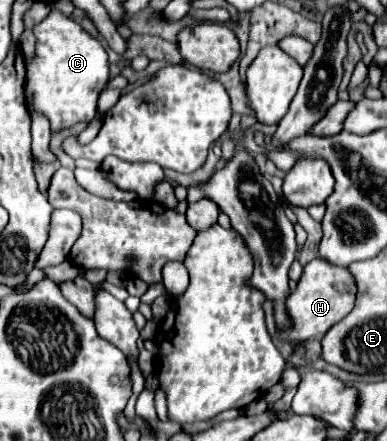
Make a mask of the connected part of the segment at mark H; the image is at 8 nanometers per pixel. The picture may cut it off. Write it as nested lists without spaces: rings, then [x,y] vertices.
[[[318,256],[304,266],[304,274],[298,282],[298,288],[290,294],[290,300],[286,302],[290,308],[290,316],[294,316],[294,328],[290,328],[290,332],[278,332],[278,338],[288,344],[290,340],[318,340],[354,308],[356,280],[348,268],[334,266]]]

